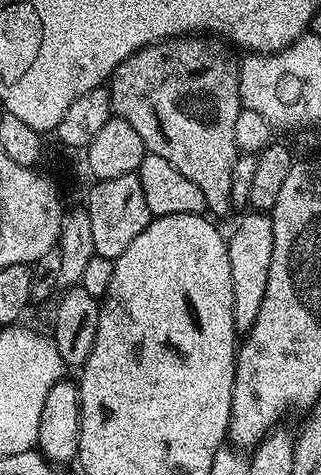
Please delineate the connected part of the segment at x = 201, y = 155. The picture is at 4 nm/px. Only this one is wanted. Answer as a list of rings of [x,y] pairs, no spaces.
[[[197,34],[162,40],[131,54],[107,81],[114,116],[123,118],[123,122],[139,133],[146,153],[167,158],[179,174],[191,178],[203,190],[206,209],[213,211],[214,217],[225,216],[233,208],[231,170],[235,170],[239,155],[235,146],[235,118],[239,118],[243,107],[239,94],[239,60],[228,50],[220,39],[202,38]]]

